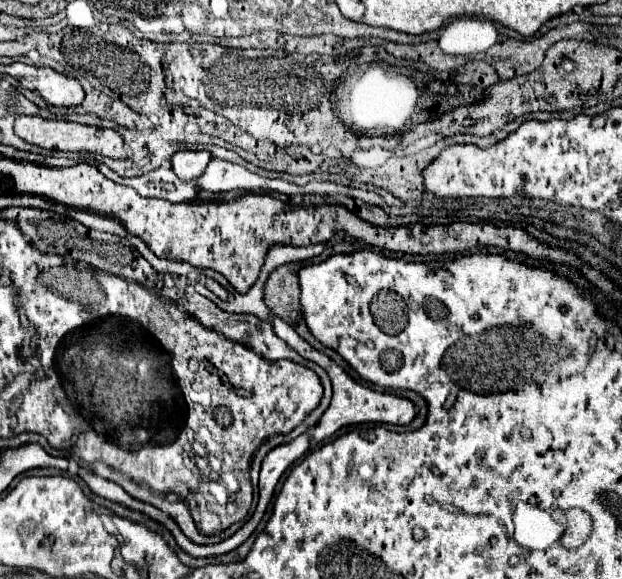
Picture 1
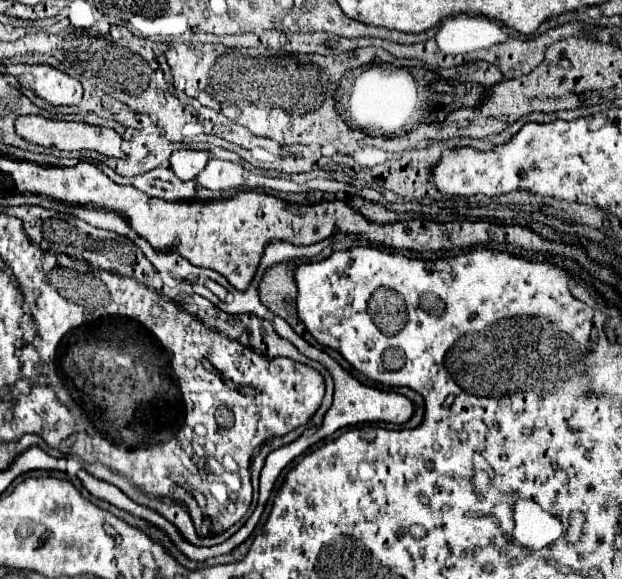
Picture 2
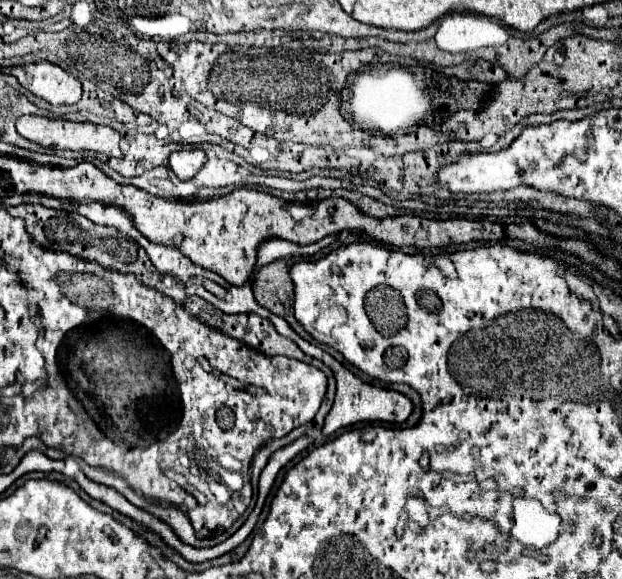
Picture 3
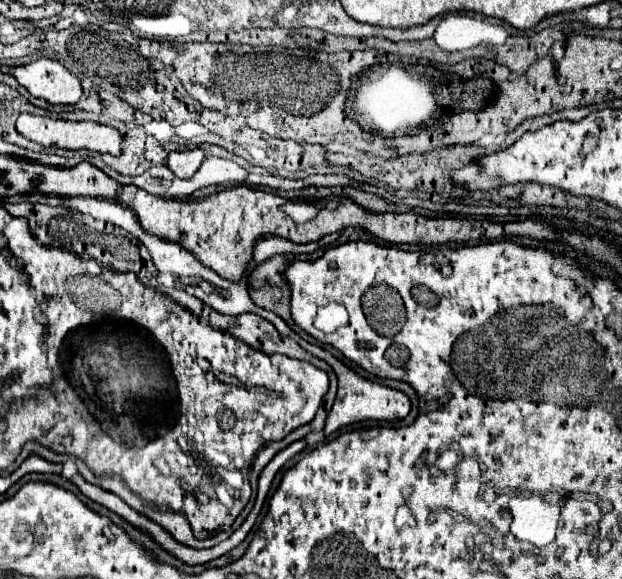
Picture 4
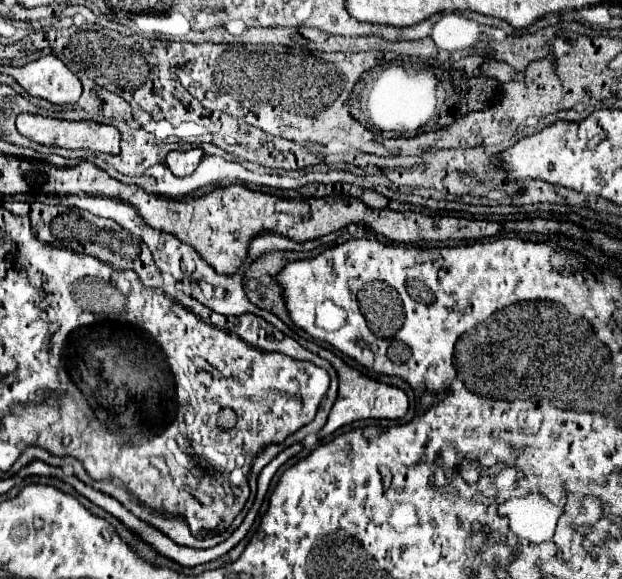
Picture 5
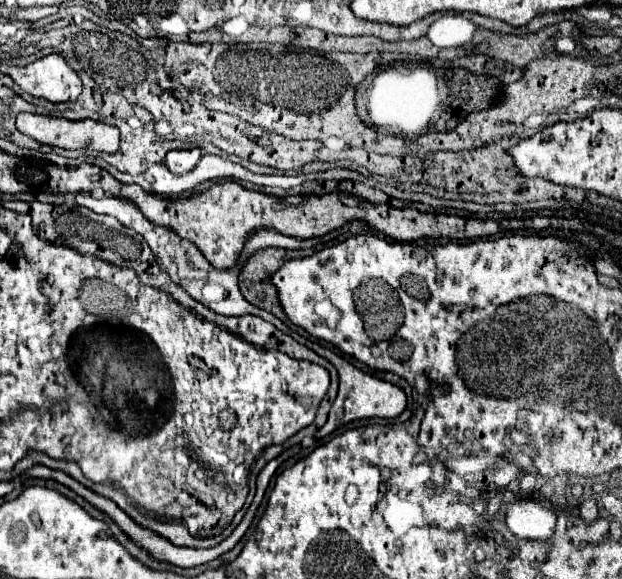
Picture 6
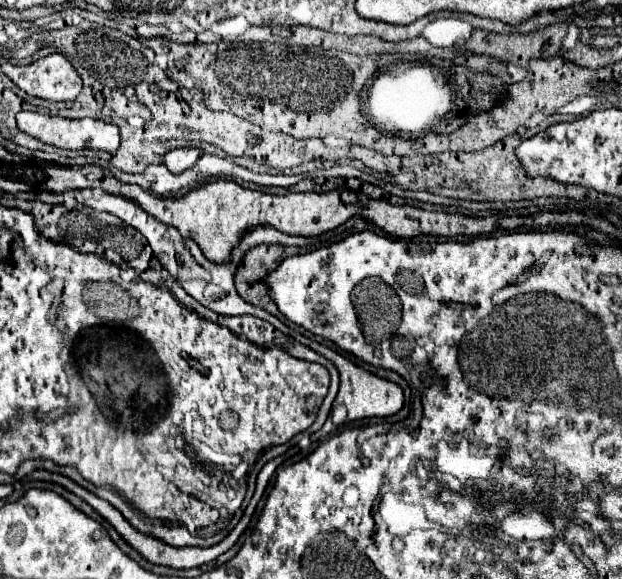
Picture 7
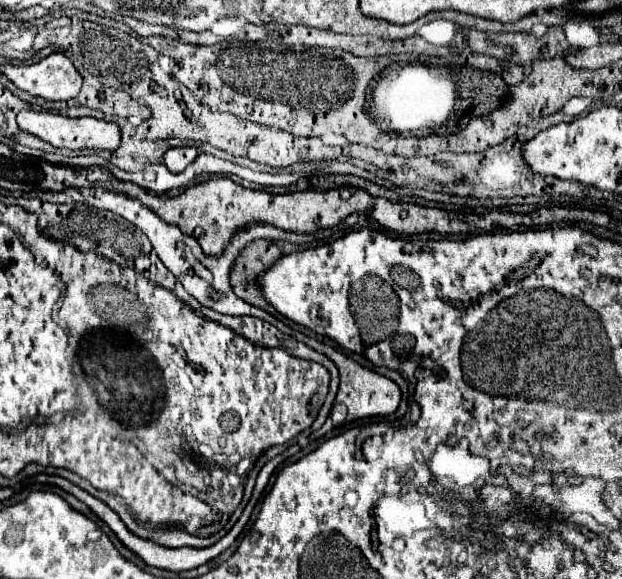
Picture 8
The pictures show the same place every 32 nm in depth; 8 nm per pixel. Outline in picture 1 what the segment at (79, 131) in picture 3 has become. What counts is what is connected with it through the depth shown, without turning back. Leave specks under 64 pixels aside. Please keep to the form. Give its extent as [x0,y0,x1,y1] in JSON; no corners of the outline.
[14,116,126,158]

